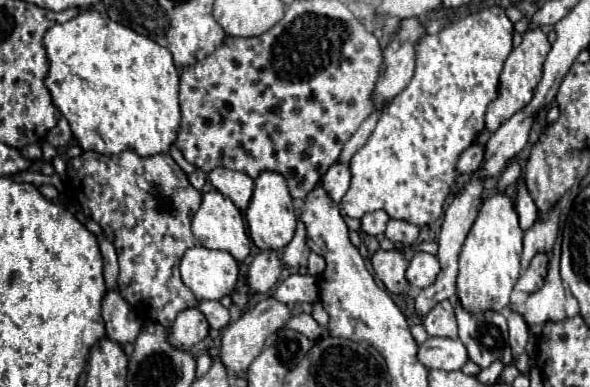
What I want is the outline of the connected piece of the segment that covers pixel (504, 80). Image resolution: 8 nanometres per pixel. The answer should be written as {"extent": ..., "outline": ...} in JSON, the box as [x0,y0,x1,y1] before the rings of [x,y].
{"extent":[485,29,551,133],"outline":[[[529,29],[523,35],[523,43],[511,51],[511,55],[505,61],[503,73],[501,73],[499,95],[497,95],[497,99],[493,99],[489,103],[487,113],[485,113],[485,127],[489,133],[493,133],[503,121],[507,121],[513,113],[517,113],[519,109],[523,109],[531,101],[533,91],[535,91],[535,87],[543,75],[543,63],[545,63],[549,49],[551,49],[551,45],[549,45],[545,33],[541,29]]]}

